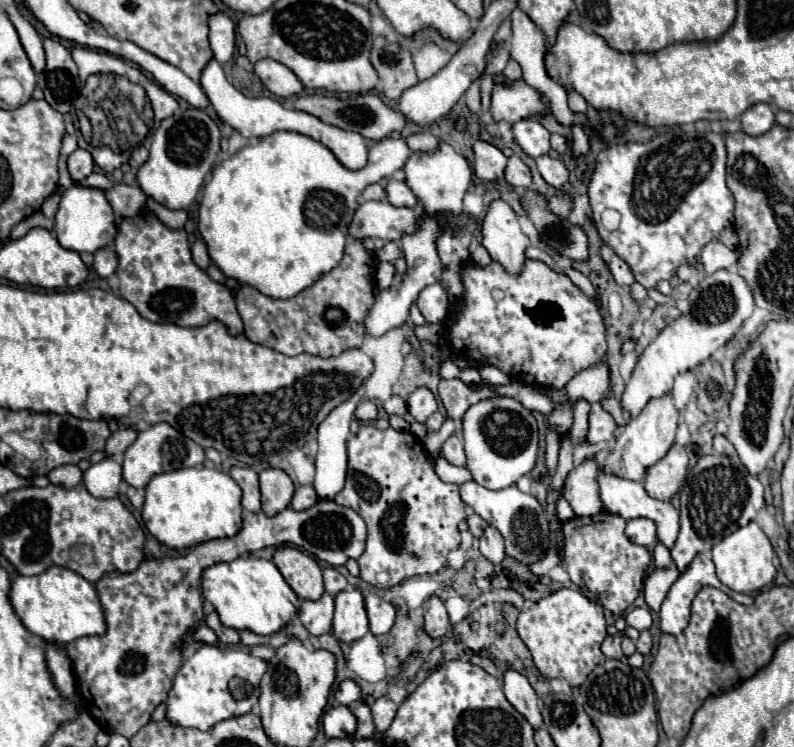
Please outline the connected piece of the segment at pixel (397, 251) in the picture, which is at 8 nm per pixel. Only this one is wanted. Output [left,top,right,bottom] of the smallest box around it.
[376,241,404,263]

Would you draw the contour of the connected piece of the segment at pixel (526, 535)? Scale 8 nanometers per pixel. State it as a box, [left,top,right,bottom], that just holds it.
[460,481,554,565]

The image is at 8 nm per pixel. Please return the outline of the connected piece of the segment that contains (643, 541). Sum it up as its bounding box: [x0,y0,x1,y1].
[626,519,658,549]

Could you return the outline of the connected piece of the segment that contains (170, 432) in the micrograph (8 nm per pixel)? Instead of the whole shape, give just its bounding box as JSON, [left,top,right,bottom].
[124,423,206,489]

